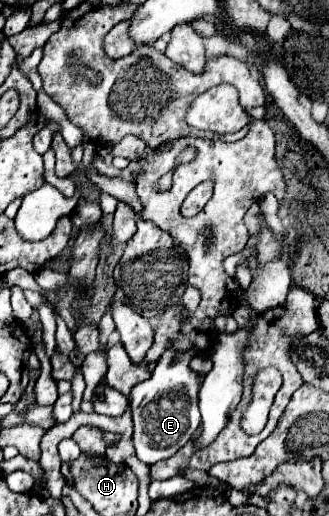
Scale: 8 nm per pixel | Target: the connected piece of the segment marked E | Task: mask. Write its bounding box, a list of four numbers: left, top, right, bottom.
[131,344,203,456]

